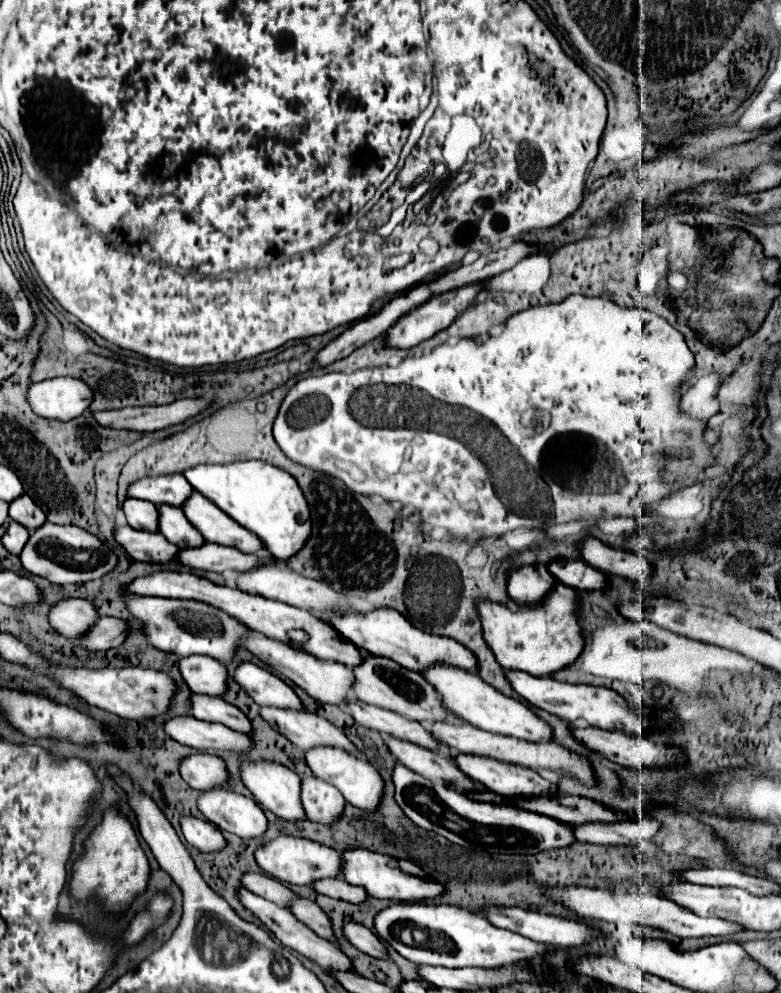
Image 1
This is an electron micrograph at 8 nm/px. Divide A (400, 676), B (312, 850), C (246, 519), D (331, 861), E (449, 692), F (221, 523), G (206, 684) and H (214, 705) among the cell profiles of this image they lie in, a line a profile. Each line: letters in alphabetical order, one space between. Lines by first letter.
A
B D
C
E
F
G
H

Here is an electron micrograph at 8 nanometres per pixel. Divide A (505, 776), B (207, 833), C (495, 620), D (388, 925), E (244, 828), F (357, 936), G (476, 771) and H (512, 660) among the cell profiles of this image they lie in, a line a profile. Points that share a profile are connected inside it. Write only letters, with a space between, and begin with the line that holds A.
A G
B
C H
D
E
F

